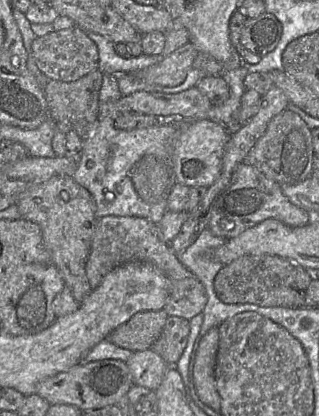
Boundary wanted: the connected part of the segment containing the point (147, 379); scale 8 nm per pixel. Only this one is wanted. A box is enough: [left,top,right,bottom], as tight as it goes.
[125,349,170,391]

